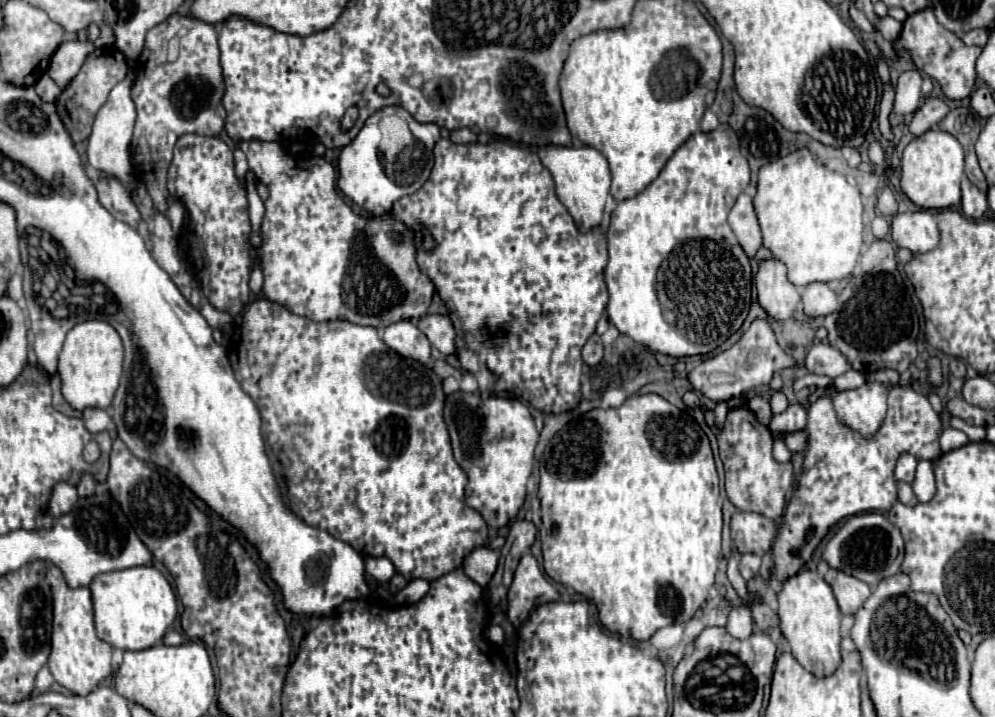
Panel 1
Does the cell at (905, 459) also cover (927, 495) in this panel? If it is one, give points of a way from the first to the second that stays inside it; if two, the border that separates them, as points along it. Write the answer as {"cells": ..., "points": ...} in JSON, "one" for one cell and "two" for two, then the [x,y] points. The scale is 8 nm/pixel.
{"cells":"two","points":[[911,484],[914,481],[916,468],[919,461]]}

